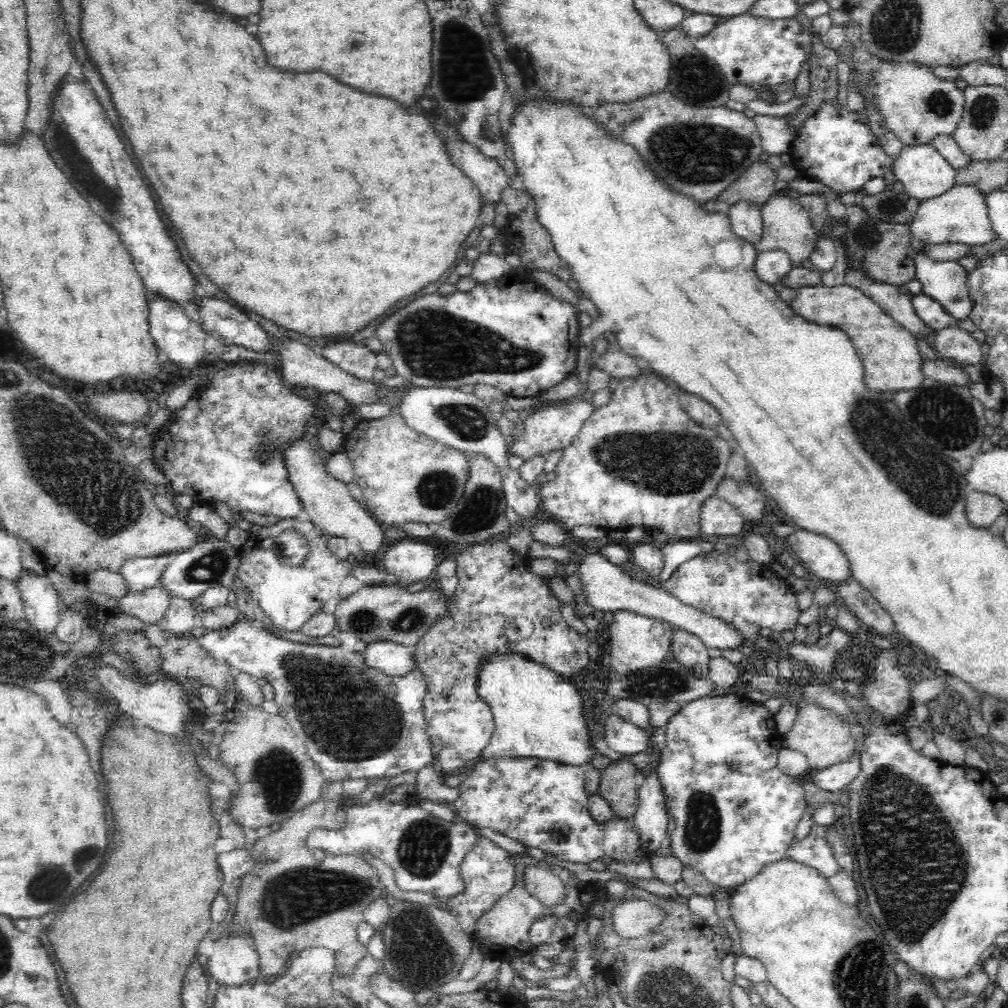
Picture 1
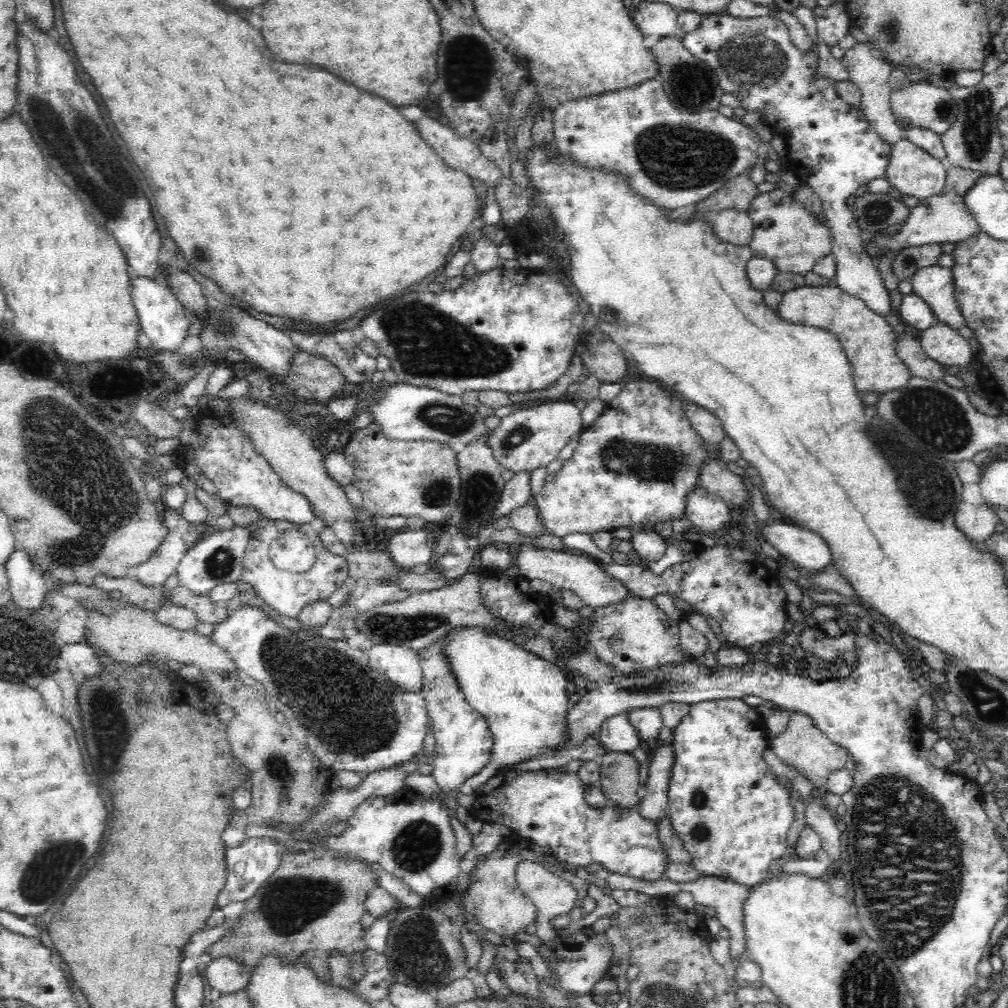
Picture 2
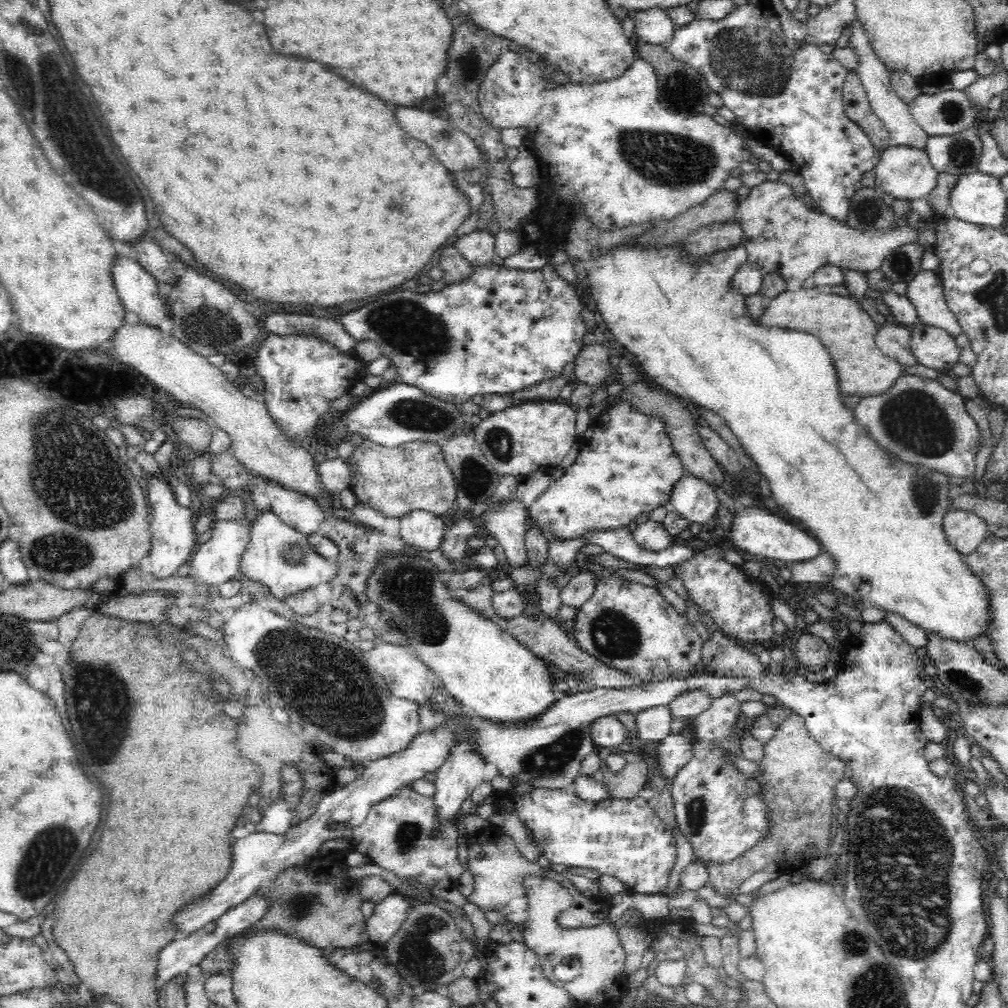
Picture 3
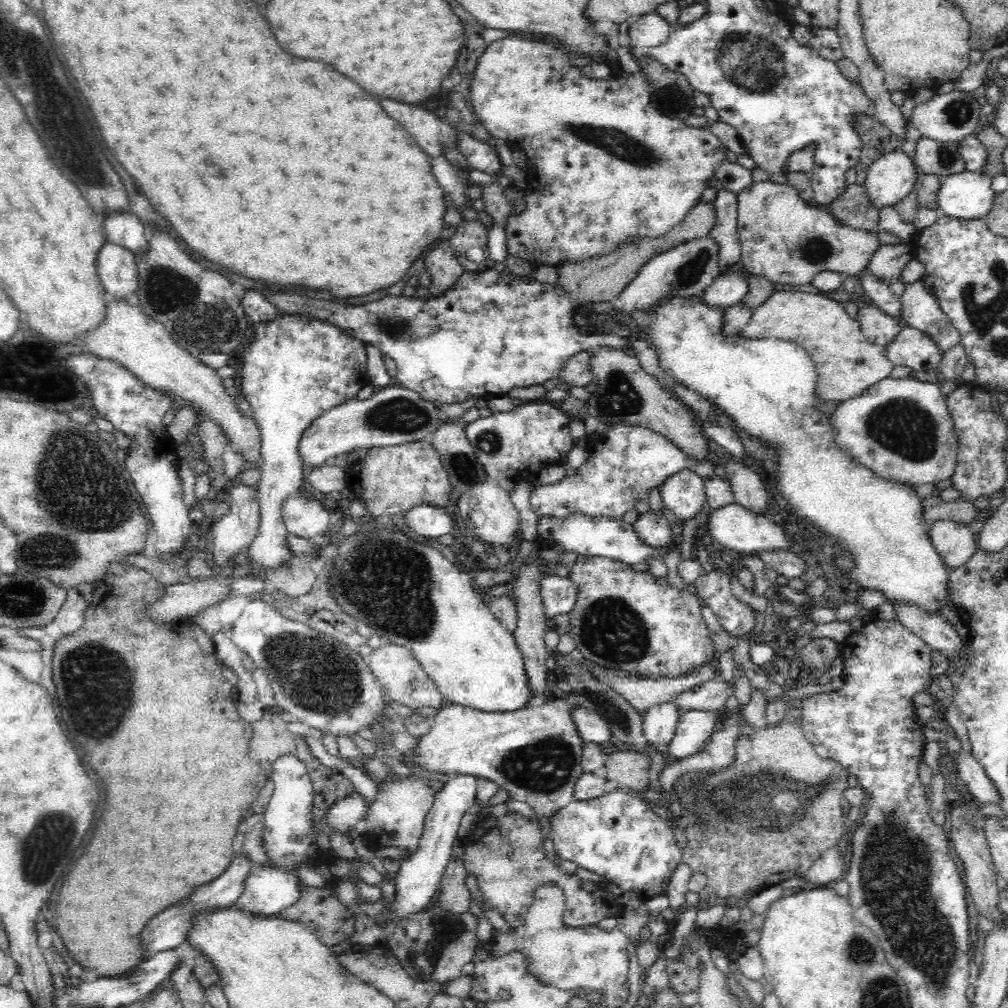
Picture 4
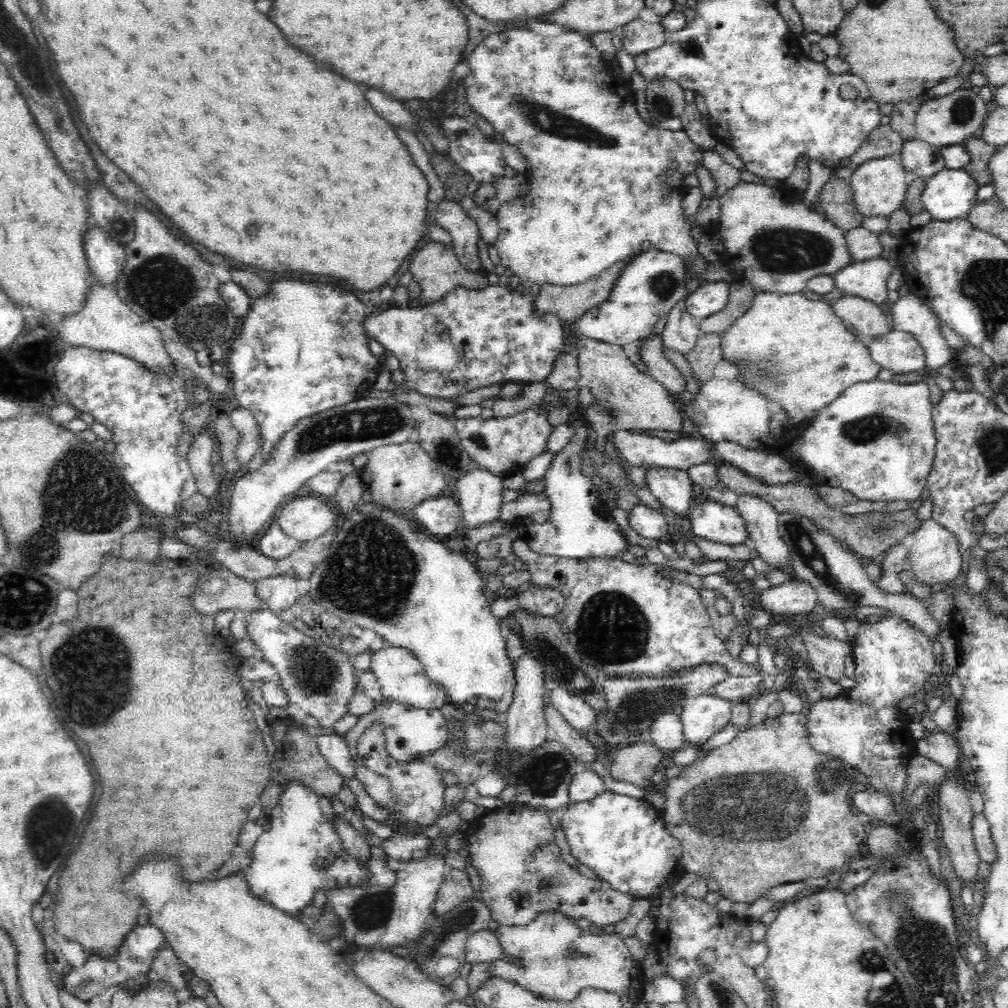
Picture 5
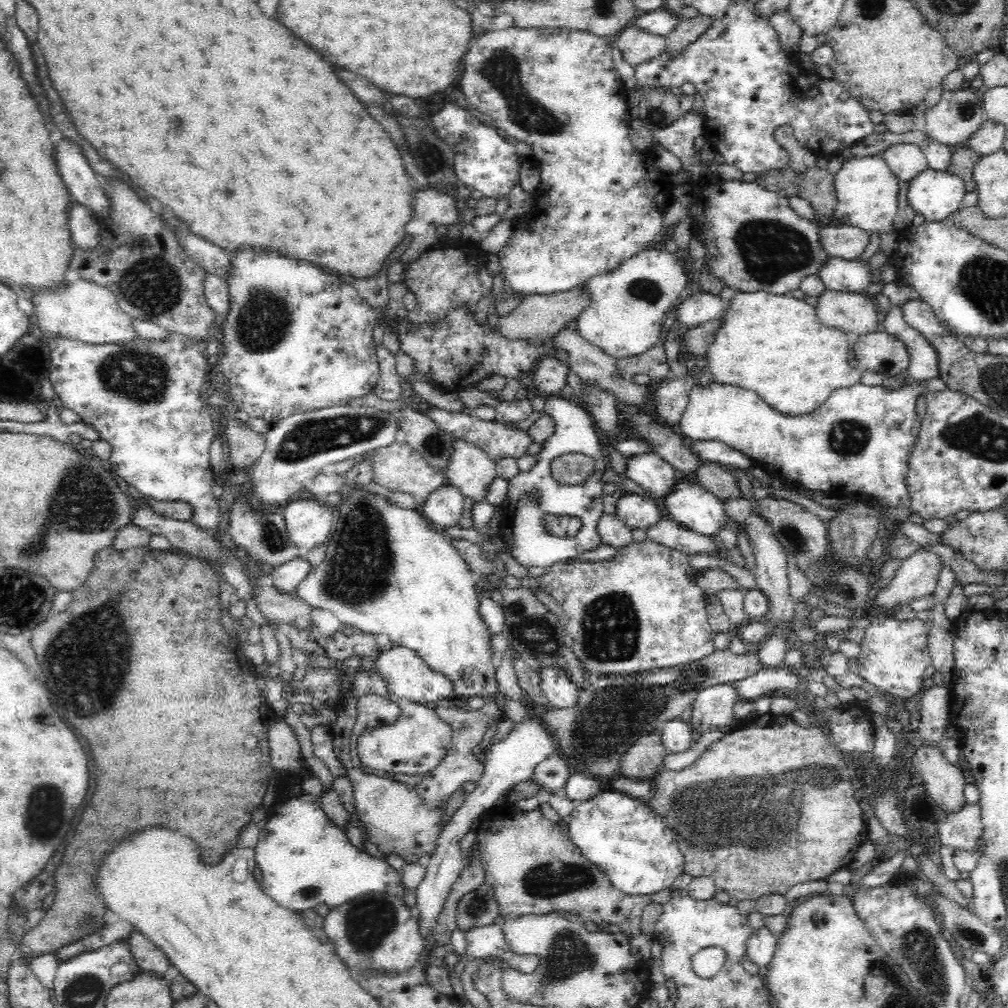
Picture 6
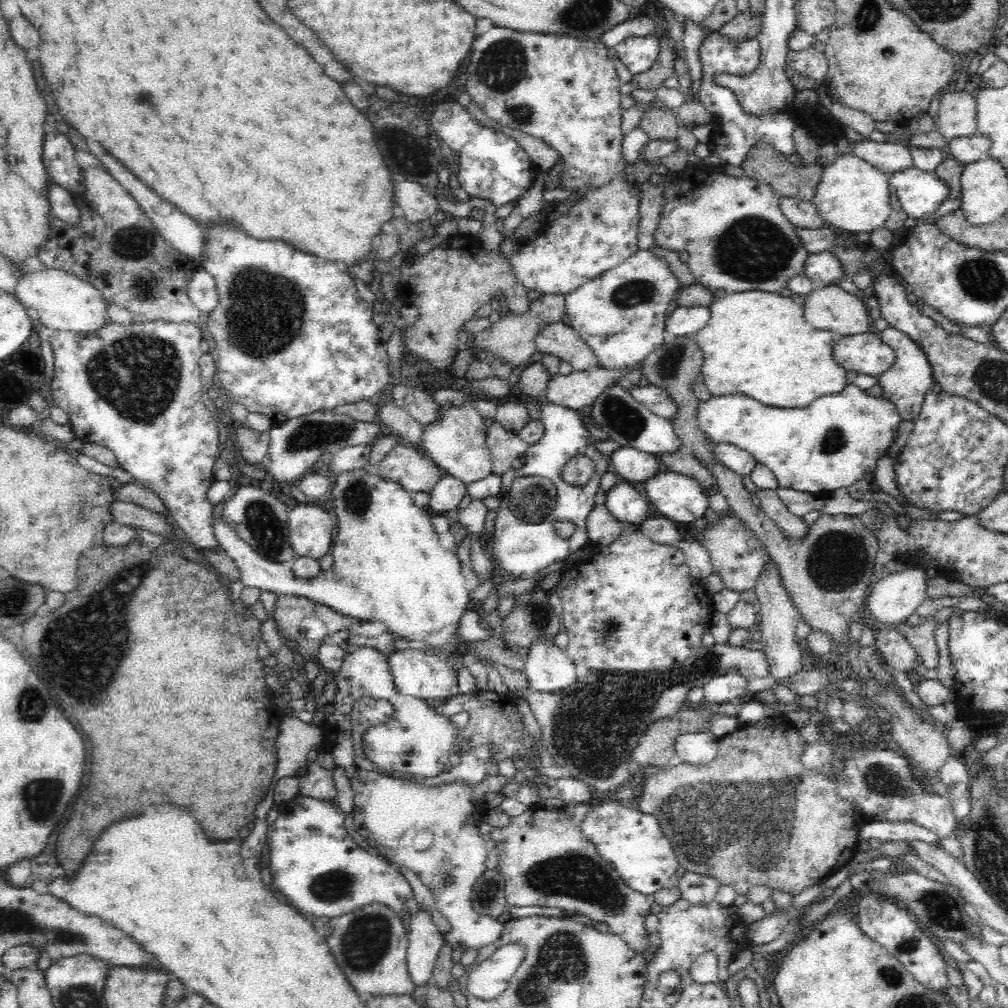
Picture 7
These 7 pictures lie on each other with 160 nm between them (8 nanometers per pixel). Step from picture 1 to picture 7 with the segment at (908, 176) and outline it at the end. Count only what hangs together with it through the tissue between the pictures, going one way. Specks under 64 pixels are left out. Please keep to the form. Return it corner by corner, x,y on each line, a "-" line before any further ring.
846,153
824,168
822,180
816,186
816,196
811,202
830,227
840,231
872,232
884,227
884,222
890,218
890,176
877,170
866,159
856,153

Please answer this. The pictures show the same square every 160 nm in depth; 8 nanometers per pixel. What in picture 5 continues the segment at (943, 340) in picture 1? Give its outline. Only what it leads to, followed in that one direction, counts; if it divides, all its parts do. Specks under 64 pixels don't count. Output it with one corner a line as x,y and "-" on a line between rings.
892,329
888,334
872,339
869,344
872,359
894,375
917,372
927,368
926,351
908,331

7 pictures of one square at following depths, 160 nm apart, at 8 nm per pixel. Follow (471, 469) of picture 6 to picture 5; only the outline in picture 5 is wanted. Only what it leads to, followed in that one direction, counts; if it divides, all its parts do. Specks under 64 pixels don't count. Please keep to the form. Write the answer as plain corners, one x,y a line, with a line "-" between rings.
476,466
456,482
454,499
462,511
461,525
472,530
472,528
484,526
484,524
496,524
501,521
502,490
504,490
502,480
503,477
494,476

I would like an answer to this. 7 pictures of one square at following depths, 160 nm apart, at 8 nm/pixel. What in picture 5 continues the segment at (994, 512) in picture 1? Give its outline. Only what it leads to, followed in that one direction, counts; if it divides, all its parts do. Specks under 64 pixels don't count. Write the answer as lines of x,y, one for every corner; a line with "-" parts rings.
930,519
922,522
922,526
913,532
914,544
908,552
912,574
915,580
922,580
922,584
934,586
936,583
952,581
962,568
962,552
956,536
940,523

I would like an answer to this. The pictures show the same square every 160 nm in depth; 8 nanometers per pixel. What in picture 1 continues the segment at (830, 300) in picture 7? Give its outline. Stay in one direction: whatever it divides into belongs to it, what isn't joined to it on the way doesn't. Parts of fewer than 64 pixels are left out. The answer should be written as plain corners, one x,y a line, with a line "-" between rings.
940,356
933,359
924,358
923,374
925,379
933,379
946,385
972,386
972,378
968,372

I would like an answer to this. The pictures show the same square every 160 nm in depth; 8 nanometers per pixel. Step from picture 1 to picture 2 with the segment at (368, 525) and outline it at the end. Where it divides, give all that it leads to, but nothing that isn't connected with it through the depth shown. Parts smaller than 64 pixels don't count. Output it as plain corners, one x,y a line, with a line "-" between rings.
243,398
229,400
229,403
228,412
235,414
240,427
251,434
253,444
259,453
268,459
272,469
280,475
284,484
306,497
316,519
322,520
326,527
332,526
338,520
344,520
348,524
358,524
358,518
356,518
358,510
348,501
344,487
336,483
328,474
323,450
316,448
303,427
290,423
282,415
278,415
276,411
260,403
252,403

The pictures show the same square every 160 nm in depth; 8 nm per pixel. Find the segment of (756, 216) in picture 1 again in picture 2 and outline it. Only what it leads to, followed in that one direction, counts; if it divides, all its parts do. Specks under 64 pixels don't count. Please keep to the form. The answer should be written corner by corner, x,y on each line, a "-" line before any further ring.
728,207
713,215
714,233
727,243
749,245
754,234
752,217
748,211
741,211
736,207

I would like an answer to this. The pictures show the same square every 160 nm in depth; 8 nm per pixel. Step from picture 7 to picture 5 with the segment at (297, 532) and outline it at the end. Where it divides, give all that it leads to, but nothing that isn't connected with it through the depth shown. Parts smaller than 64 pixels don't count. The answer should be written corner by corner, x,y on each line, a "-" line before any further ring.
293,496
279,508
280,515
276,522
290,537
301,543
312,541
334,524
335,516
329,504
322,504
320,500
306,496

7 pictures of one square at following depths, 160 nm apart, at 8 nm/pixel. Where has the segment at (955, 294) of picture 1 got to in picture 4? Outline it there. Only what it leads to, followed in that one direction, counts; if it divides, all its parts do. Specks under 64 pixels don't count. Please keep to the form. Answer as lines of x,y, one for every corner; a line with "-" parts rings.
921,279
905,285
901,317
906,325
926,331
942,352
961,342
960,331
944,313
936,295

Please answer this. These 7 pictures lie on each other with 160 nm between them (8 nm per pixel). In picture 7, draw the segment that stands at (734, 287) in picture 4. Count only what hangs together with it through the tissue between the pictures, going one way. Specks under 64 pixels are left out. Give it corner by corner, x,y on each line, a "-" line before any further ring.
710,305
677,307
666,318
665,332
668,338
696,334
710,320

